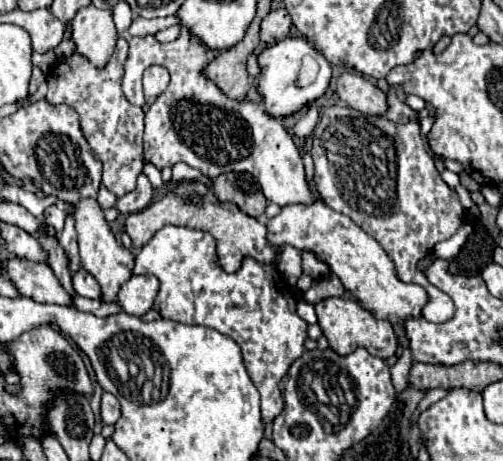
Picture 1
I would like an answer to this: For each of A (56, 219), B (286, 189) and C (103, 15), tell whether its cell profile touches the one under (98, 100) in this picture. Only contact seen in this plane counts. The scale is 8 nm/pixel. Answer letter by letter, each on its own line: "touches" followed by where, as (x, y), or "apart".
A: apart
B: touches (142, 138)
C: touches (106, 61)

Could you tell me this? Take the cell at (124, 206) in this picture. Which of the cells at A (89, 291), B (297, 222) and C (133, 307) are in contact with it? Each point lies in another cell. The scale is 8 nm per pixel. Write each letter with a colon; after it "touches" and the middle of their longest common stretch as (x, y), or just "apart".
A: apart
B: apart
C: apart

